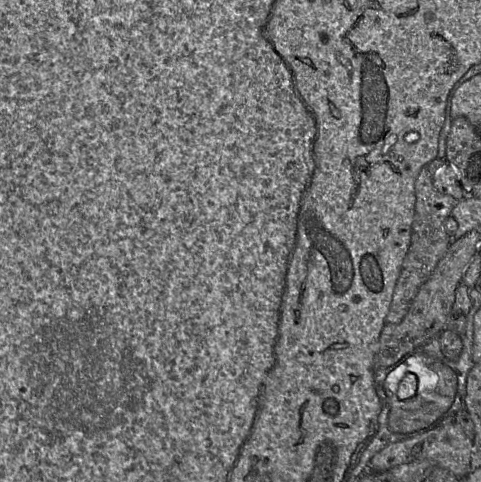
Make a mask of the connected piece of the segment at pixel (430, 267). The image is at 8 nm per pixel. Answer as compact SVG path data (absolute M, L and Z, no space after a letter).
M427 166L421 169L416 179L415 195L415 214L410 246L402 264L389 312L385 318L386 324L398 324L402 321L420 287L429 279L451 245L451 237L445 230L445 221L451 216L458 200L450 195L442 194L434 188Z

